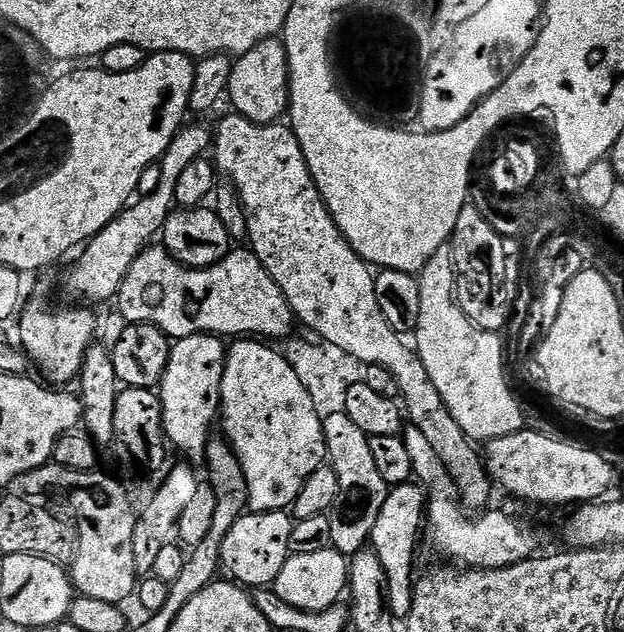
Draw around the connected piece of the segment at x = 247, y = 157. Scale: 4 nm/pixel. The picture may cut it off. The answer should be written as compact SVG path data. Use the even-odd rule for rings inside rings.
M235 113L215 124L214 152L215 166L221 176L227 177L235 187L244 206L248 222L247 242L250 250L262 261L266 273L274 277L278 289L292 306L292 314L300 319L327 346L346 349L353 357L363 363L377 363L382 369L390 369L394 381L398 381L403 402L406 404L406 415L411 426L422 429L426 441L438 453L438 461L446 465L446 473L454 481L460 494L460 502L469 512L480 513L489 506L494 492L492 478L488 476L488 468L479 450L475 451L473 440L450 417L450 409L446 409L446 401L442 401L442 393L434 389L434 381L430 381L430 373L426 373L426 365L422 365L419 355L390 325L386 325L386 317L382 317L382 309L378 309L378 297L374 293L376 275L373 268L364 262L362 256L344 240L344 234L338 229L334 217L328 211L320 190L316 188L314 177L308 168L306 157L302 153L302 145L298 145L298 137L291 126L279 123L255 123Z

